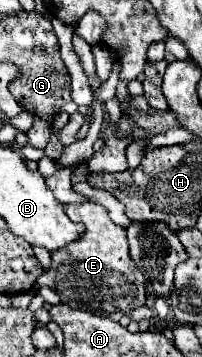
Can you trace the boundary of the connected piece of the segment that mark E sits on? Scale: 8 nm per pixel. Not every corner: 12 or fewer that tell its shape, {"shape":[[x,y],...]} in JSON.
{"shape":[[95,202],[65,204],[85,224],[37,286],[115,320],[141,308],[147,278],[125,228]]}

